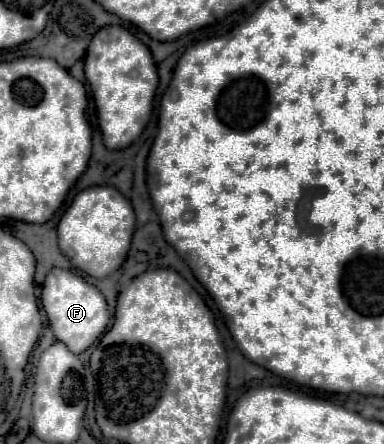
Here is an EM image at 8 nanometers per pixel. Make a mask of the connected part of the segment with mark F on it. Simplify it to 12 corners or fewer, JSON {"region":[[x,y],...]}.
{"region":[[48,271],[40,301],[76,355],[108,327],[104,295],[74,271]]}

